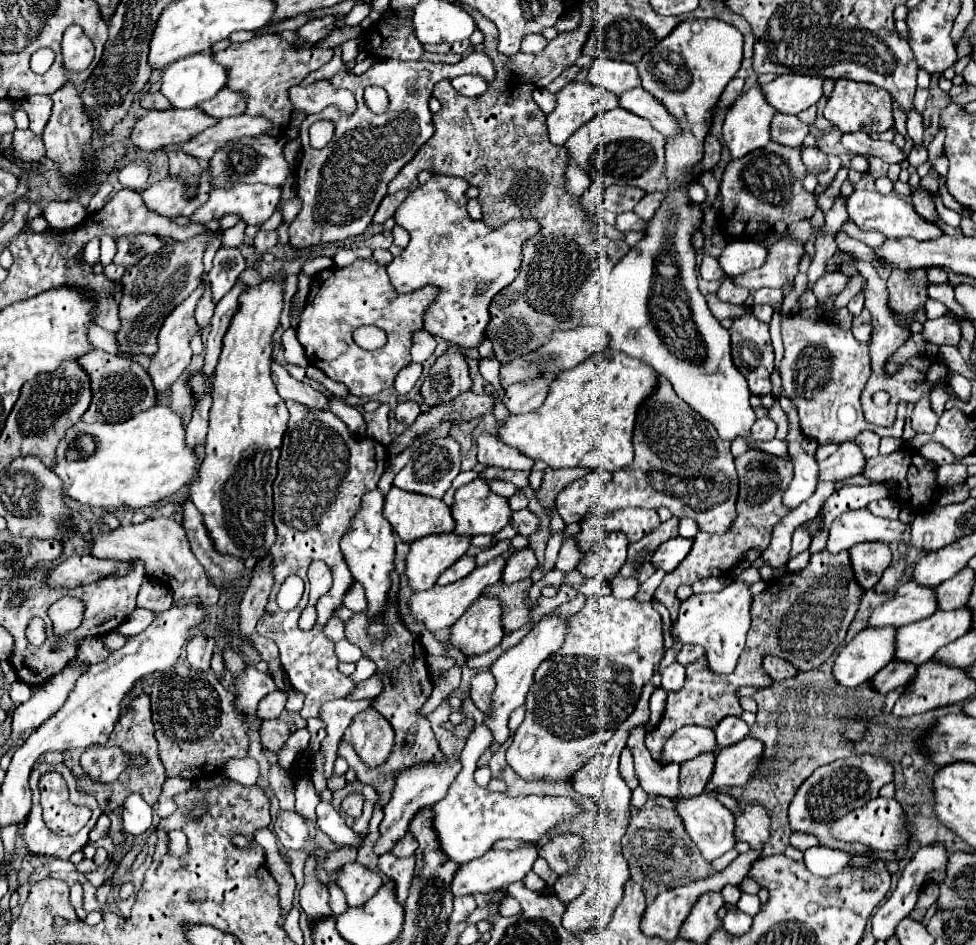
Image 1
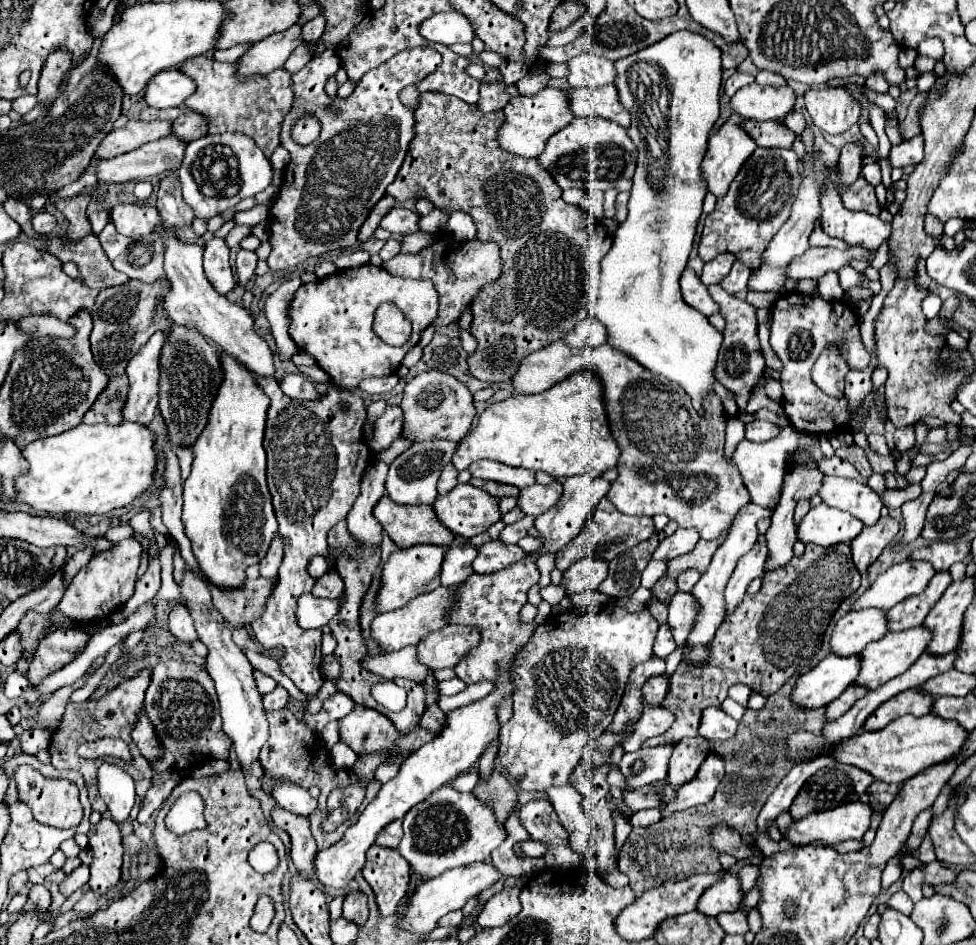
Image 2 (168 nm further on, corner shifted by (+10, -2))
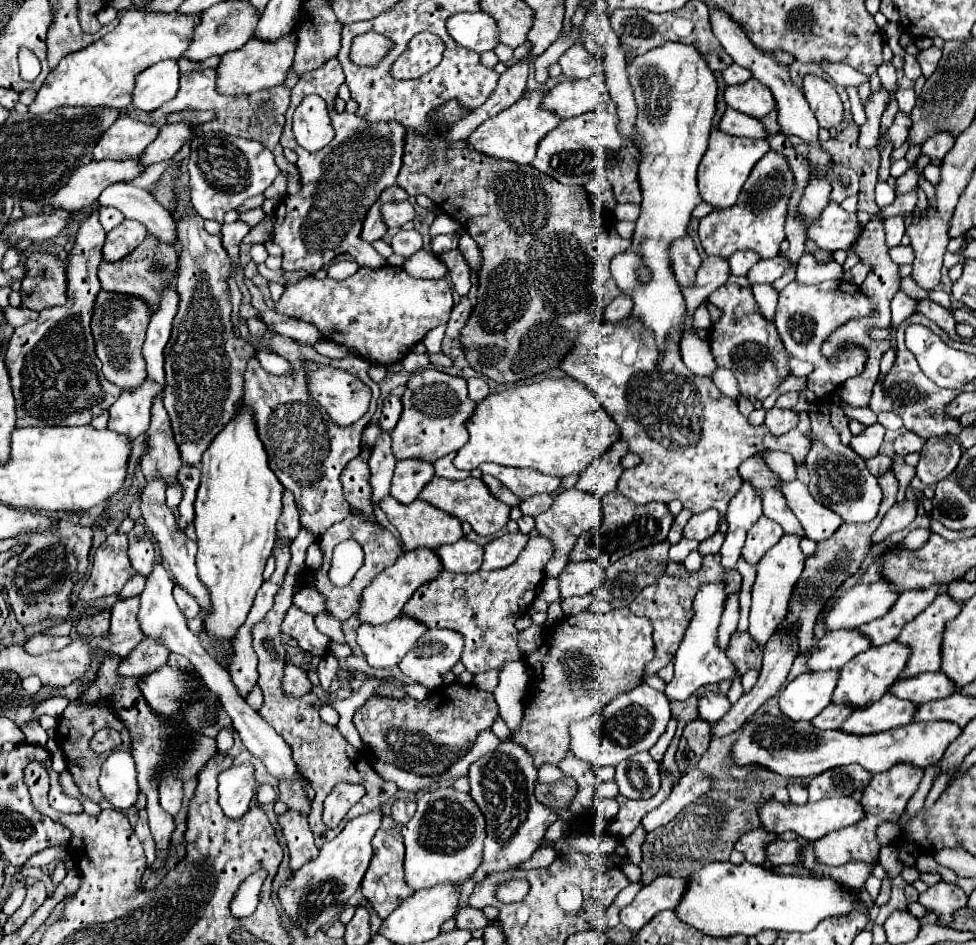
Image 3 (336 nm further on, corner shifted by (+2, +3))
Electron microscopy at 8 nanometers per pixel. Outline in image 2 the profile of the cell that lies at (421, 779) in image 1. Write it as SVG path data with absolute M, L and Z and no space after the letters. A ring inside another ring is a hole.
M508 670L508 672L500 674L500 678L496 680L492 694L488 694L486 698L482 698L474 704L468 704L464 708L450 712L446 716L446 726L442 728L442 732L432 742L424 744L418 752L410 754L400 764L398 776L382 786L378 796L364 808L358 822L344 832L342 840L332 844L332 848L320 850L316 854L316 858L314 858L316 880L324 888L346 888L350 884L350 880L354 880L354 876L364 868L364 854L374 844L376 834L386 824L390 824L396 818L404 818L404 814L414 804L428 798L428 794L432 794L440 786L452 782L458 774L468 772L478 762L484 748L498 736L500 724L498 724L498 718L496 718L496 704L512 692L514 692L512 670Z

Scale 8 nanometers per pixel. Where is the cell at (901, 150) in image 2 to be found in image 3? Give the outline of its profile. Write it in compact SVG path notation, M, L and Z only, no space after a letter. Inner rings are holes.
M942 133L940 137L934 137L934 139L930 137L930 139L922 145L920 153L926 155L926 157L930 157L930 159L942 159L942 157L952 149L952 145L954 145L952 137L948 137L948 133Z

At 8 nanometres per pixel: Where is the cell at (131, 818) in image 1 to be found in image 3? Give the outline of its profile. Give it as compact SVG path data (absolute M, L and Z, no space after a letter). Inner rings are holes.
M114 751L100 771L100 791L118 811L130 809L138 799L134 759L126 751Z

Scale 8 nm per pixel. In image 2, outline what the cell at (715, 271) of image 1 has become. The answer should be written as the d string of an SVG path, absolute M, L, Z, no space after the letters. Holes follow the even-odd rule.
M708 286L710 296L714 298L714 302L720 306L720 314L726 320L726 330L724 330L724 342L718 354L718 364L716 364L716 380L734 394L736 404L740 410L746 408L746 400L750 398L750 392L756 384L756 380L760 378L766 362L764 362L764 354L760 348L760 340L758 340L758 326L756 326L756 308L752 304L748 304L746 300L740 300L728 292L724 292L720 286Z

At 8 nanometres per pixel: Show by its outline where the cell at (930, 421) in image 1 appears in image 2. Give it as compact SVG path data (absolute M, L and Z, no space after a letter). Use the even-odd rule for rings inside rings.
M912 426L898 428L894 432L894 448L892 448L892 454L902 454L902 452L910 450L912 446L914 446L914 428Z

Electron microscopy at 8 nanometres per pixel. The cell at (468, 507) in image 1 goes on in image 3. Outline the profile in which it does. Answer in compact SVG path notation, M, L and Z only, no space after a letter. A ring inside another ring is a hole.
M434 477L420 493L420 499L432 503L434 507L458 517L460 521L468 521L472 525L472 529L478 533L478 535L494 535L496 531L500 531L506 523L508 523L508 513L510 513L510 507L502 501L498 501L490 489L484 485L482 479L474 479L474 477L468 477L464 481L450 481L450 479L440 479L440 477Z

